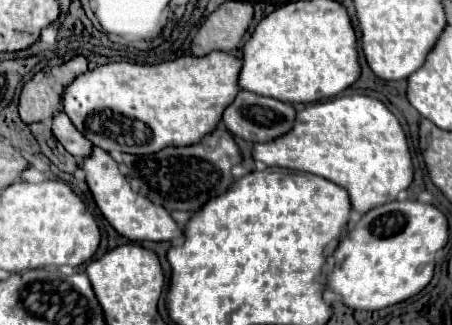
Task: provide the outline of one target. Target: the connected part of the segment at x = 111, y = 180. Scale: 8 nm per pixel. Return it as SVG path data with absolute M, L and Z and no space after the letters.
M93 148L93 156L83 160L83 170L87 174L87 184L95 196L99 210L121 236L135 242L143 242L143 240L167 242L183 236L181 232L183 228L171 218L171 214L165 208L153 204L145 196L139 196L137 192L131 190L129 180L119 172L119 164L103 148Z

